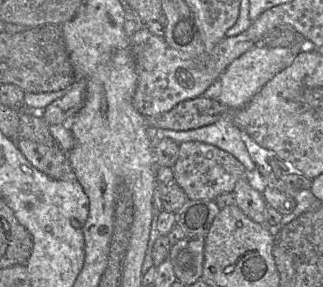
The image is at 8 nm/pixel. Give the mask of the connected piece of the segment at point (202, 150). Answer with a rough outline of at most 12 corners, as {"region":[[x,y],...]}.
{"region":[[179,144],[174,182],[191,201],[230,193],[247,175],[231,154]]}

